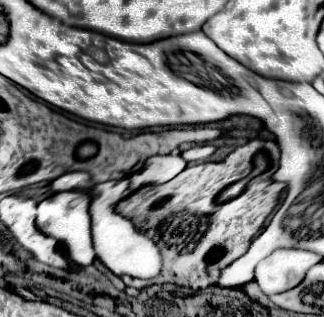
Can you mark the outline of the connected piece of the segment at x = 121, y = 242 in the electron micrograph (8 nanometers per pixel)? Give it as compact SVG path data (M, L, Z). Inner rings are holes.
M85 171L65 173L51 183L53 191L83 189L83 191L95 195L95 197L91 197L93 199L91 201L91 233L93 233L93 247L95 247L97 259L101 259L119 277L121 275L131 275L131 277L139 277L139 279L151 279L151 277L157 277L161 273L161 253L159 253L159 249L155 247L155 243L149 237L135 231L135 227L129 219L125 219L123 215L119 215L115 211L115 205L123 199L121 193L127 187L129 187L129 179L107 181L107 183L95 185L95 183L91 183L91 179Z

